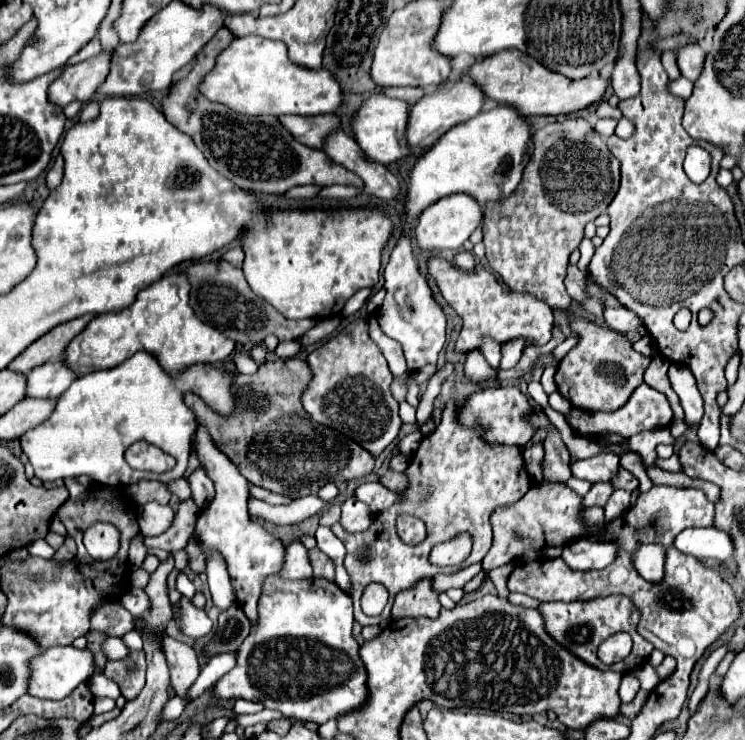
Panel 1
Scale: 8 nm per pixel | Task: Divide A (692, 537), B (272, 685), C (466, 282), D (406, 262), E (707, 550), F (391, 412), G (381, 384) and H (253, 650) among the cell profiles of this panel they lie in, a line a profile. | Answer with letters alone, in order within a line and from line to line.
A E
B H
C
D
F G

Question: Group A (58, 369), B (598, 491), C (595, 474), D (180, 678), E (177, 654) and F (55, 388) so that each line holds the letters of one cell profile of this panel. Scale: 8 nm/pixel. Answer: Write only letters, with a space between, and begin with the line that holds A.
A F
B
C
D E

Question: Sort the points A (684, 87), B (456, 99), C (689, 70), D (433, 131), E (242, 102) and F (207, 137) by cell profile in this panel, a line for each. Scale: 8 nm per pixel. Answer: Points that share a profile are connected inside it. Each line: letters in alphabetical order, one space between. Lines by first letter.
A
B D
C
E
F

